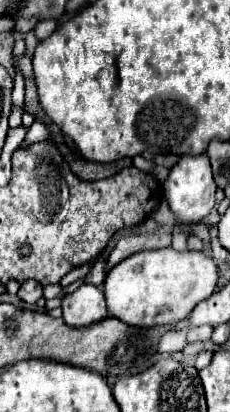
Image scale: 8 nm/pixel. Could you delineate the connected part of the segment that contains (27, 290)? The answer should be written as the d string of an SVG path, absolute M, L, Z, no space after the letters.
M34 280L24 282L20 286L20 290L18 290L18 298L24 300L24 302L28 302L28 304L36 304L36 300L42 298L42 288L44 286L40 282L34 282Z

